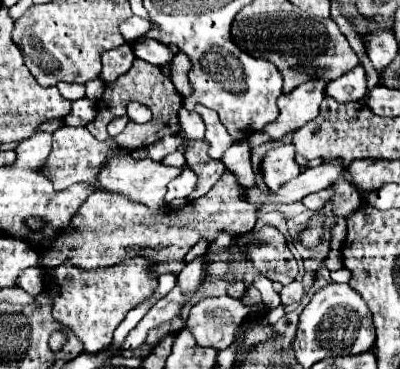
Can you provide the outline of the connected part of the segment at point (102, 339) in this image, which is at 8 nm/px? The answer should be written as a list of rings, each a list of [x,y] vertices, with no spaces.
[[[133,257],[115,267],[93,271],[83,271],[69,263],[57,269],[45,269],[45,285],[53,287],[57,283],[61,287],[61,293],[55,297],[53,317],[81,339],[87,353],[101,351],[113,341],[113,331],[125,319],[129,309],[153,295],[157,279],[149,273],[149,267],[153,267],[153,263],[147,259]]]

